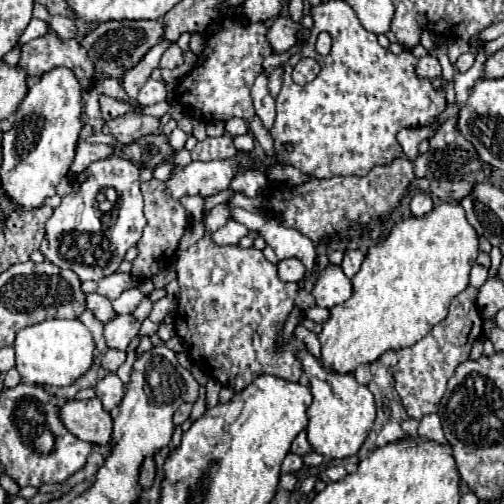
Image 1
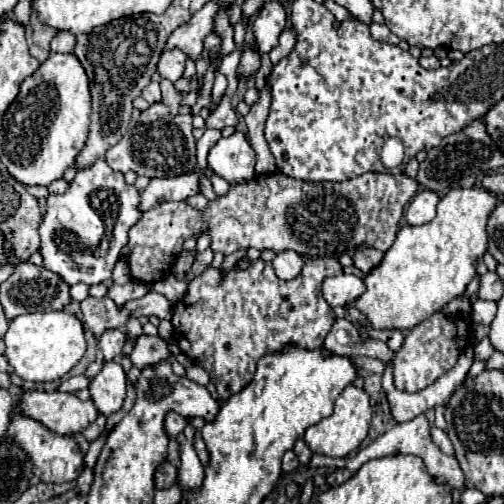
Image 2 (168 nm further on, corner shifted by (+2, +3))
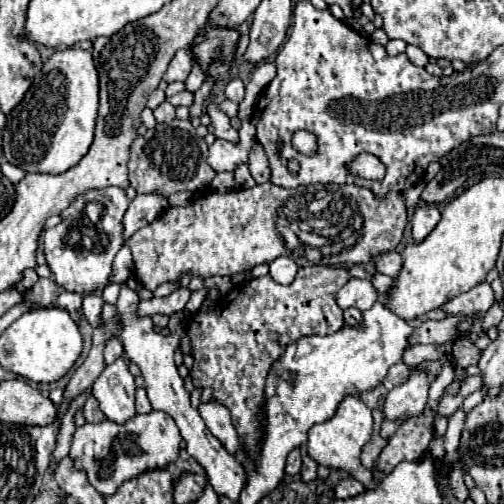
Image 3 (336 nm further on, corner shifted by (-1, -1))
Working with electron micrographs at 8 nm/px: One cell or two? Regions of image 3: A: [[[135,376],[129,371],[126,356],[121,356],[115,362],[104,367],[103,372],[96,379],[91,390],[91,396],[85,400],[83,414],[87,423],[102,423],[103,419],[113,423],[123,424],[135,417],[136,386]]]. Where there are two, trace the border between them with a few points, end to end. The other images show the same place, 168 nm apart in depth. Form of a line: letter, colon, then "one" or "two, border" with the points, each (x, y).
A: two, border (91, 394), (99, 406), (105, 417)

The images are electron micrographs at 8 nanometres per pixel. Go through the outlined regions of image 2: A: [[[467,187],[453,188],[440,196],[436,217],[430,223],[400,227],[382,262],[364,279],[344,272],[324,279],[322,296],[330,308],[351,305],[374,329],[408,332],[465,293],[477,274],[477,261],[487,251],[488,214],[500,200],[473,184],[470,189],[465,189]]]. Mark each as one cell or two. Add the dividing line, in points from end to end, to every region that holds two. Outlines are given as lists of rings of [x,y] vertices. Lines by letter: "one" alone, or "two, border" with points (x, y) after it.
A: two, border (363, 279), (365, 290), (349, 304)

